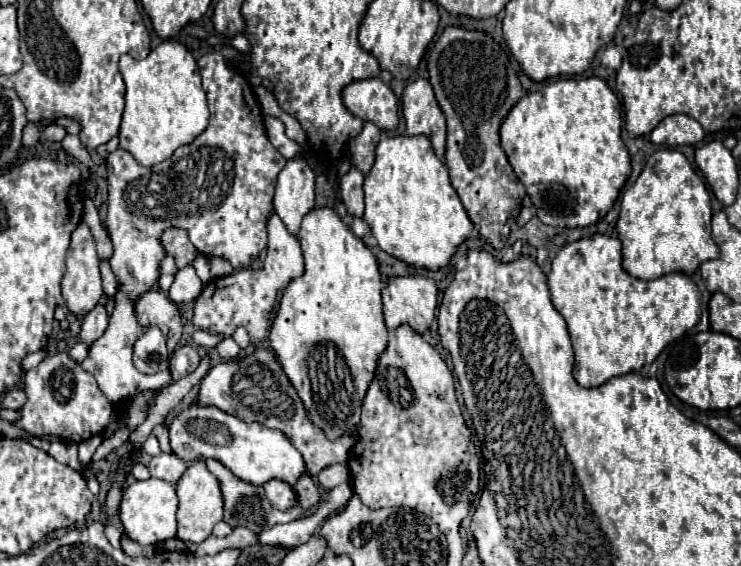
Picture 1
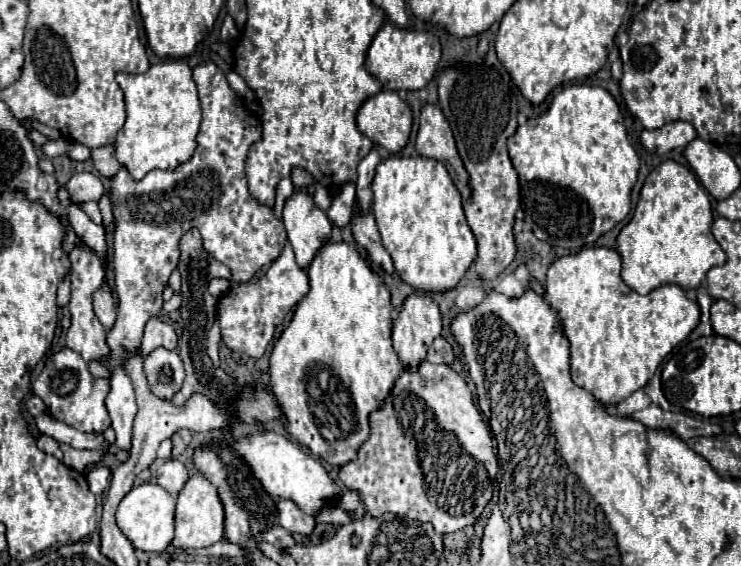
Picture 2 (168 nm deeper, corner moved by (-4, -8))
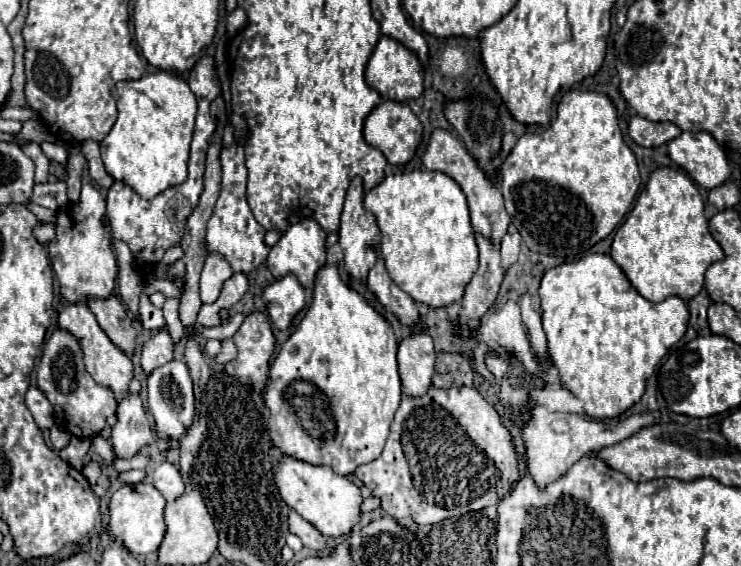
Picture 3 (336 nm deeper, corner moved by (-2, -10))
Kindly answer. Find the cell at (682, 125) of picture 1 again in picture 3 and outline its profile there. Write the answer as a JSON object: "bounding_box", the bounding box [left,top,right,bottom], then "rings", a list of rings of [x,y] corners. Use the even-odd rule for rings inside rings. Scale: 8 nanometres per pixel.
{"bounding_box":[629,116,681,148],"rings":[[[633,116],[629,120],[629,136],[639,146],[645,146],[645,148],[661,146],[661,144],[677,138],[679,134],[681,134],[681,130],[671,122],[651,122],[641,116]]]}

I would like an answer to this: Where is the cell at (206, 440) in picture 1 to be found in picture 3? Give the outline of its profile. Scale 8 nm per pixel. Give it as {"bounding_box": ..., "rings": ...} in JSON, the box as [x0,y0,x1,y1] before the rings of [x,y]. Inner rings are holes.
{"bounding_box":[275,456,363,538],"rings":[[[283,456],[275,470],[275,480],[279,486],[281,498],[299,512],[307,522],[311,522],[323,536],[341,538],[351,532],[359,522],[363,496],[359,486],[355,486],[347,476],[335,474],[329,466],[313,466],[291,456]]]}

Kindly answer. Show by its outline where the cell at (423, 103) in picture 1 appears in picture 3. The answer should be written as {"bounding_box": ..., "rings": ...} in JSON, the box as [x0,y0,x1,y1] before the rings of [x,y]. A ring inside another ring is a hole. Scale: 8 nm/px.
{"bounding_box":[423,130,509,244],"rings":[[[435,130],[431,134],[431,140],[429,140],[429,146],[427,146],[427,152],[423,154],[423,166],[427,170],[439,170],[447,176],[451,176],[459,186],[461,190],[465,192],[467,196],[467,204],[469,204],[469,210],[471,210],[471,224],[473,224],[473,230],[481,236],[485,236],[487,240],[491,240],[493,244],[499,244],[501,238],[505,236],[507,232],[507,226],[509,226],[509,214],[505,212],[505,206],[503,206],[503,194],[501,194],[501,188],[497,184],[493,184],[493,180],[487,176],[487,172],[483,168],[479,168],[477,160],[467,152],[465,144],[457,138],[453,138],[447,130]]]}

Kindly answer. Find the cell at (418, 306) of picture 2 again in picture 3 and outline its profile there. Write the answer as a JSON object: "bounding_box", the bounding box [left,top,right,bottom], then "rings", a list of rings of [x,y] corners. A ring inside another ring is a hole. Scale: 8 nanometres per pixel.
{"bounding_box":[397,332,435,396],"rings":[[[423,332],[405,338],[403,342],[399,342],[397,362],[403,394],[425,396],[435,372],[433,340]]]}

